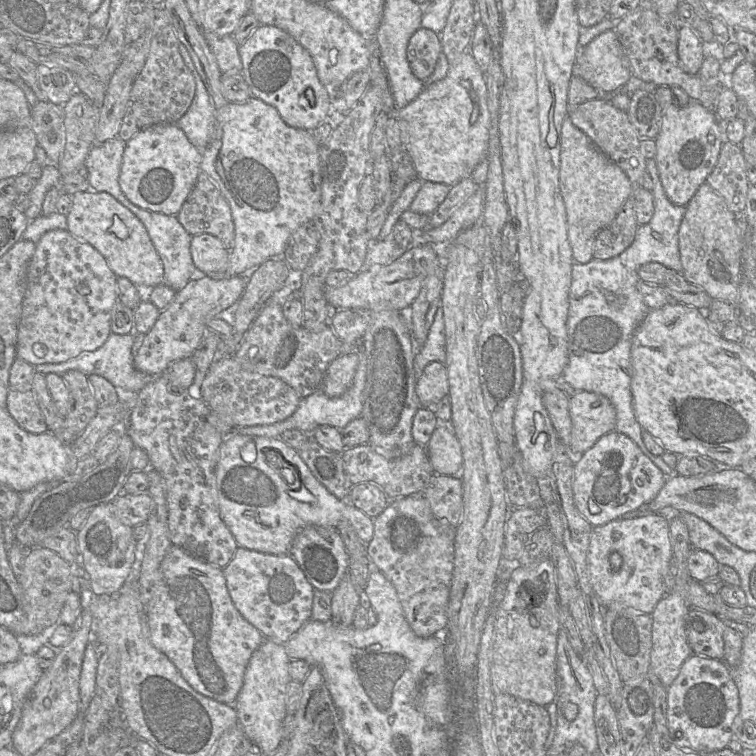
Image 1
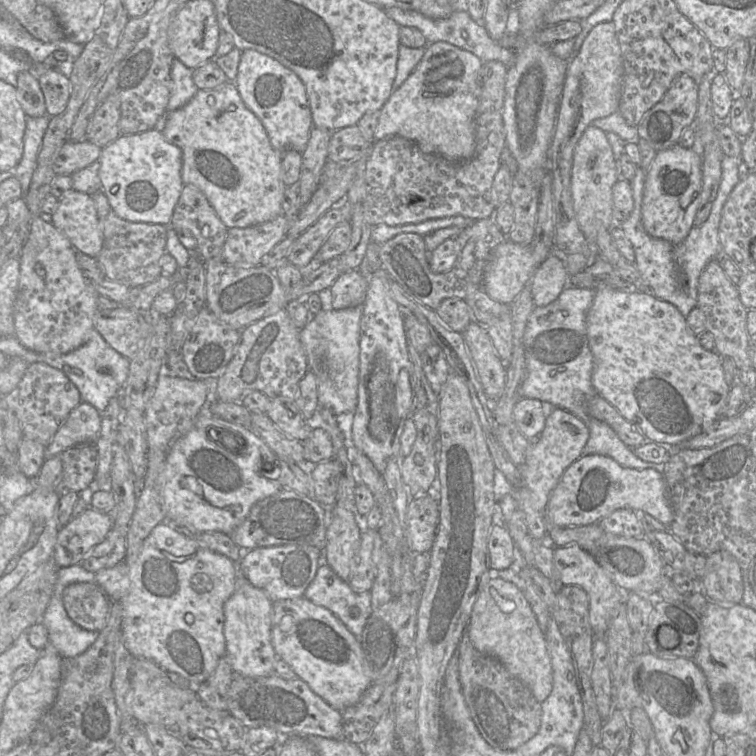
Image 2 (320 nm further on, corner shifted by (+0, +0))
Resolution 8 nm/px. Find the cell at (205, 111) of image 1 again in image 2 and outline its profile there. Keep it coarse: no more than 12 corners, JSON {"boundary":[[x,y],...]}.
{"boundary":[[172,61],[169,113],[186,105],[199,90],[193,69]]}

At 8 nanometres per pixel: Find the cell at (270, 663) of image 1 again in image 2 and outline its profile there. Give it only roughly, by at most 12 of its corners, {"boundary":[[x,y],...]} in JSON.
{"boundary":[[239,573],[224,604],[225,656],[250,678],[275,673],[273,602]]}

